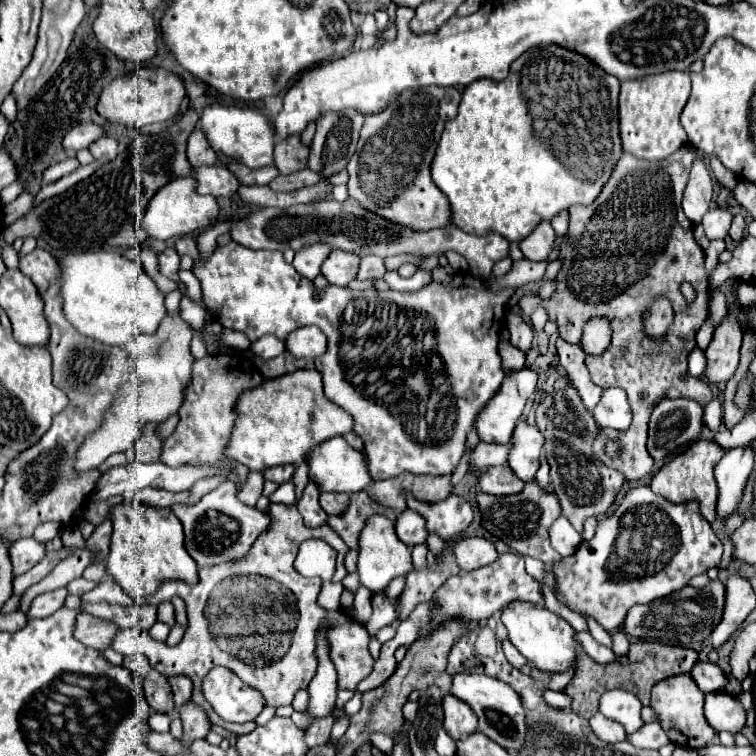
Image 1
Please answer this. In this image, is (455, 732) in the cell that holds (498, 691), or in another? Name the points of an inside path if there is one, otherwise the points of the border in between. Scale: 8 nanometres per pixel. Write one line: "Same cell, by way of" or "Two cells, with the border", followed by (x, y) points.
Two cells, with the border (449, 693), (453, 697), (459, 698), (462, 702), (466, 702), (466, 704), (470, 706), (470, 708), (474, 711), (474, 714), (477, 716), (477, 731)

